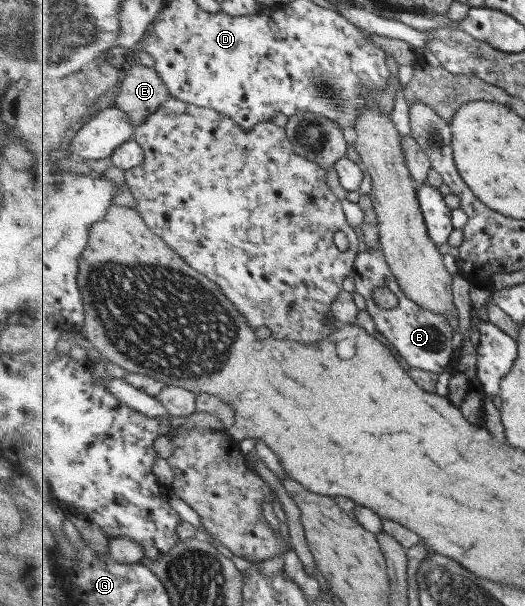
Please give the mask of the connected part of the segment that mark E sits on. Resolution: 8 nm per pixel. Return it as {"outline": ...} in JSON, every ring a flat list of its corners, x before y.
{"outline":[[136,65,122,80,124,85,116,99,116,108,124,111,135,127,142,125,160,106,173,98,155,67]]}

